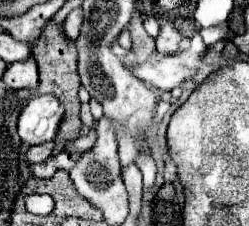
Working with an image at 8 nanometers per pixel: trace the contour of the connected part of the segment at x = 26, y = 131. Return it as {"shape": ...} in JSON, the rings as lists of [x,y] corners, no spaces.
{"shape":[[[34,94],[20,114],[18,136],[28,146],[46,144],[56,136],[58,124],[62,120],[62,102],[54,96]]]}

